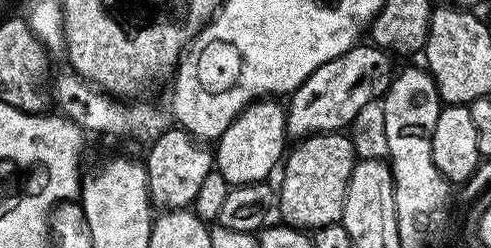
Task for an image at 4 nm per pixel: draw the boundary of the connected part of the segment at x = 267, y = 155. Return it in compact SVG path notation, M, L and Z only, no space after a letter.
M264 97L251 103L232 121L213 147L213 167L232 187L270 180L271 170L278 168L289 147L287 113L282 102Z

